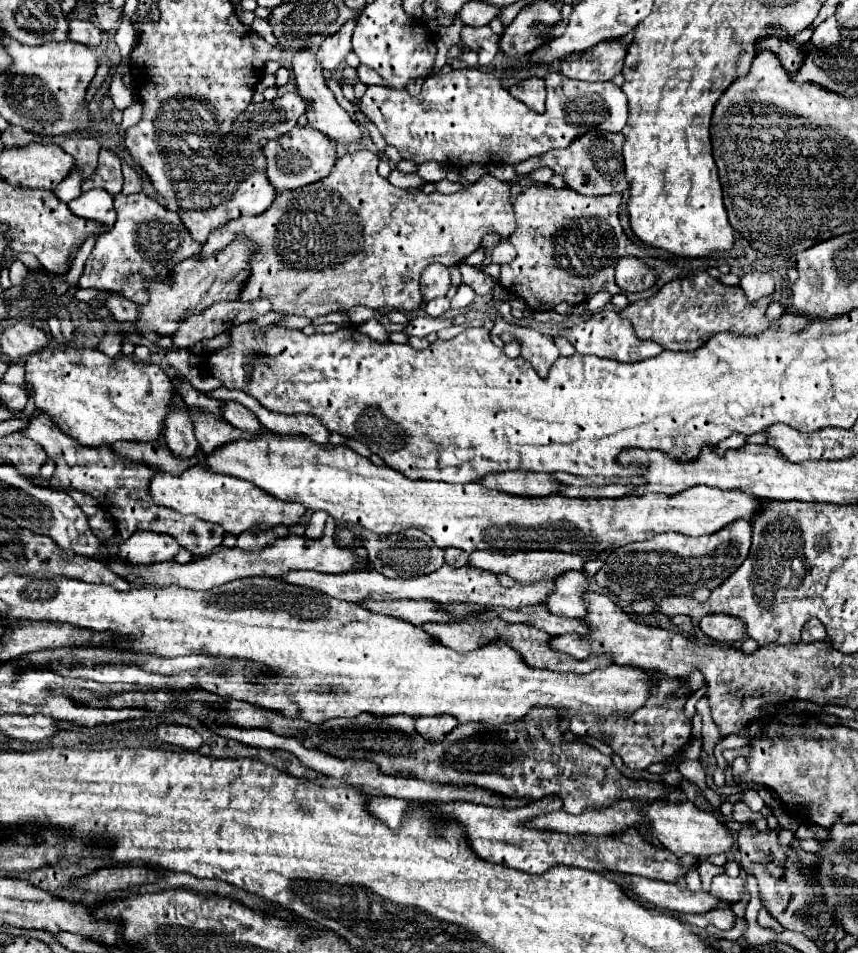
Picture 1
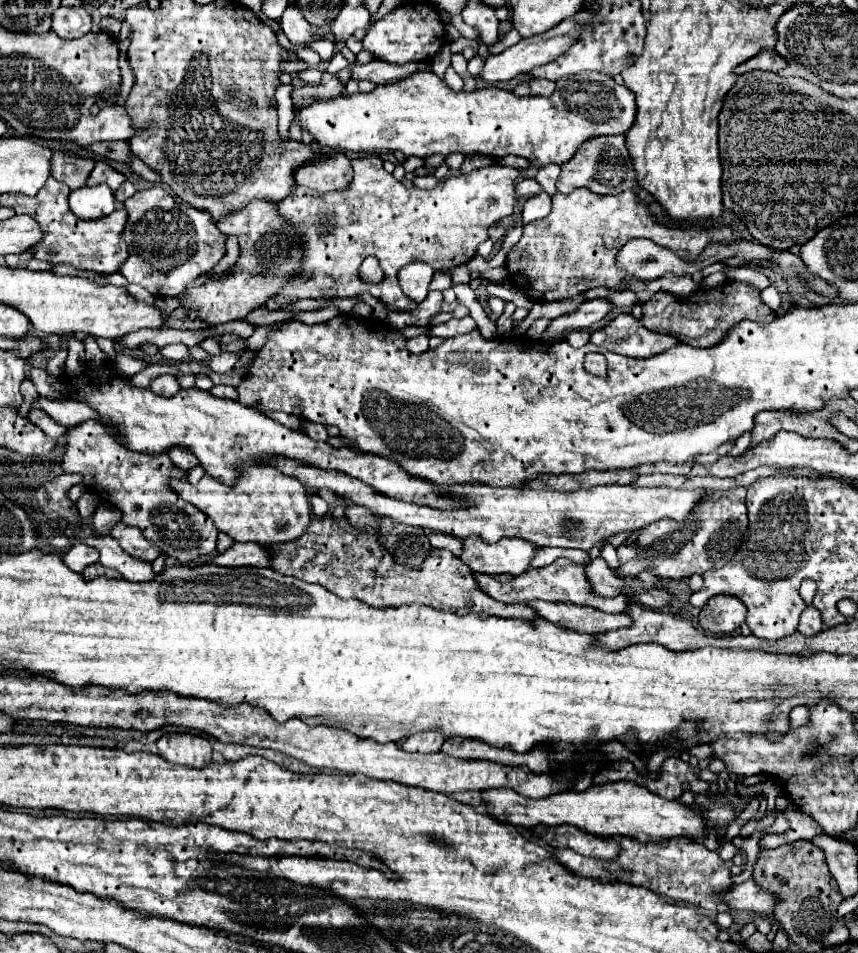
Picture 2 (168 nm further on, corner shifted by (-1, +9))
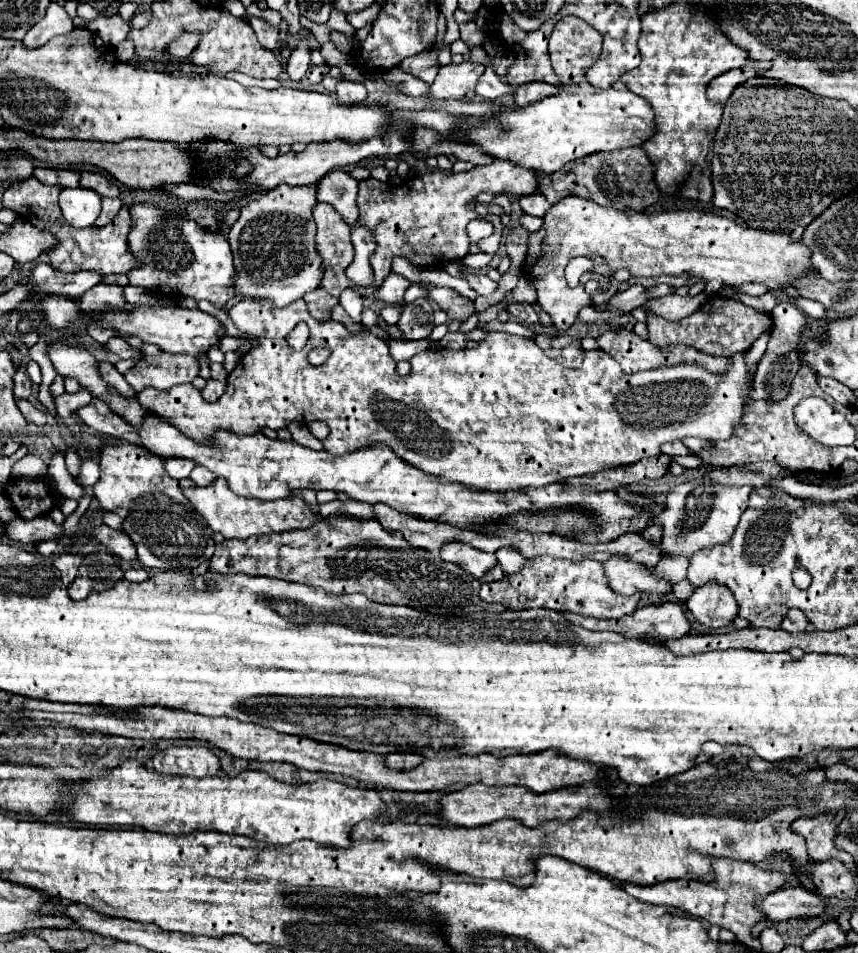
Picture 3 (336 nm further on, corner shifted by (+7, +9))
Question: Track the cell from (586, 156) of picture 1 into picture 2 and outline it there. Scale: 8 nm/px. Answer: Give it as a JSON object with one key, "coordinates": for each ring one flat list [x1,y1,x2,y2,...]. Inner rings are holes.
{"coordinates":[[622,134,596,136,596,138,586,140,578,148,578,152,572,156,572,160,562,164,562,172,556,180,556,188,562,194,572,192,572,188,588,188,596,194,610,194,610,188,616,190,616,186,622,182,622,176,634,176,634,168,624,144,624,136],[608,166,612,166,612,170,606,170]]}

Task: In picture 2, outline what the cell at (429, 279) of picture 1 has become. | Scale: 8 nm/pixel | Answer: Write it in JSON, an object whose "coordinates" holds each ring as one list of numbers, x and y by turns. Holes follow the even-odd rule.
{"coordinates":[[422,262,408,264,406,268,402,268,402,272,398,272,398,280,402,284,402,290,416,304,420,304,426,298,426,294,430,292,432,276,434,276,434,268,430,264,422,264]]}

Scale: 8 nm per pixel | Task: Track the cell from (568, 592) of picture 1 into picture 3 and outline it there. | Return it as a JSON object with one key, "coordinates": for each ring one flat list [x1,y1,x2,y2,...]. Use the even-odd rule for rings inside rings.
{"coordinates":[[612,558,604,562,610,588,618,594,670,594,672,582,666,578,658,578,650,568,644,564,638,564,628,558]]}

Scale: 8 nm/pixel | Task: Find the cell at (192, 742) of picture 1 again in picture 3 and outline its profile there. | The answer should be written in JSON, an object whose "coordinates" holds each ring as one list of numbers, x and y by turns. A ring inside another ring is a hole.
{"coordinates":[[172,746,152,758,152,768,168,776,218,776,220,760,206,746]]}

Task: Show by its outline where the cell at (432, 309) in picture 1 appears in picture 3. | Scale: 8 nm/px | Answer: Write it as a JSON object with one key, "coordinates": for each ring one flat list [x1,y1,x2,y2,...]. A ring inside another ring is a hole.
{"coordinates":[[418,298,412,304,404,304,402,316,398,320,398,330,402,332,402,340,424,340,432,334,434,316,432,306,426,298]]}

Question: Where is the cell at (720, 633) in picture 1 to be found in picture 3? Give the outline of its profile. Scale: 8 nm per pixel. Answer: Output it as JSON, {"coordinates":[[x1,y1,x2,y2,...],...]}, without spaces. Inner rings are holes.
{"coordinates":[[718,582,696,588,686,606,692,616,708,628,728,626,736,618,736,600,732,592]]}

